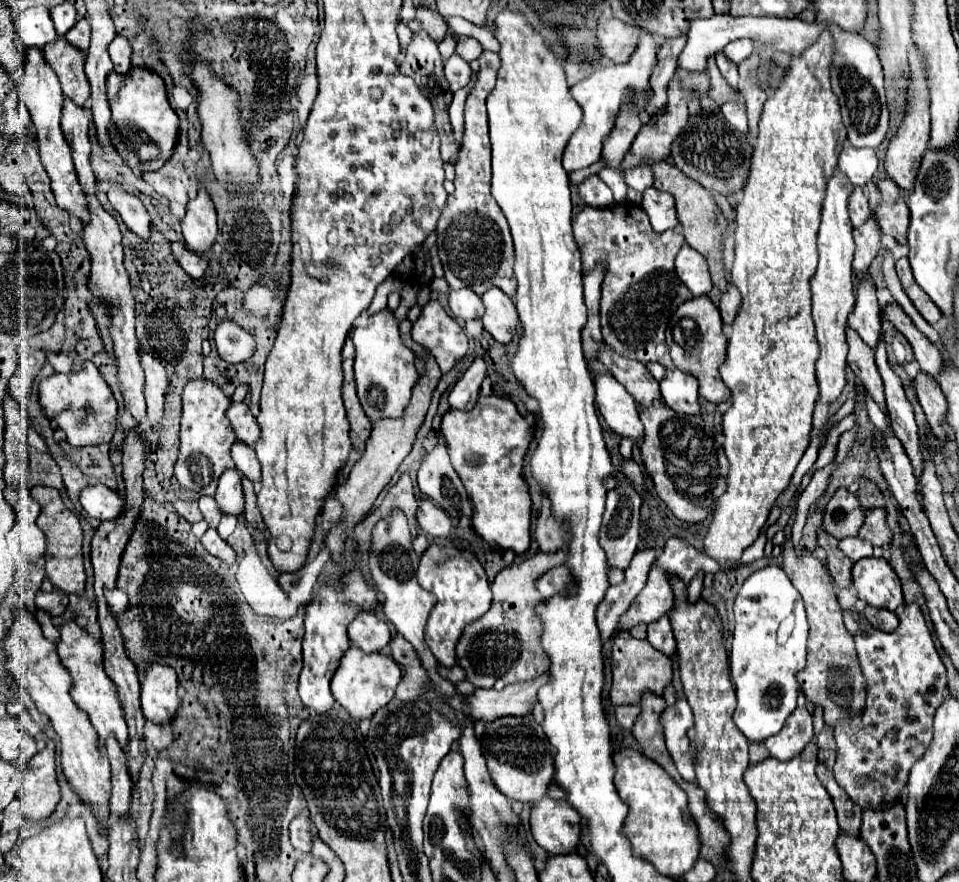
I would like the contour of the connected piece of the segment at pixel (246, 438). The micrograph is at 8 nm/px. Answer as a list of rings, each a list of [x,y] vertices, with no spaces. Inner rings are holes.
[[[231,401],[229,409],[227,409],[227,417],[229,417],[239,441],[243,441],[247,445],[253,445],[257,441],[257,437],[259,437],[257,421],[255,421],[253,413],[249,411],[249,407],[243,401],[241,403]]]

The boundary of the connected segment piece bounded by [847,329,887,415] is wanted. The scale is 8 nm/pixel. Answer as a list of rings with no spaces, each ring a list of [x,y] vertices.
[[[847,329],[847,343],[849,343],[849,355],[847,355],[849,367],[853,369],[857,381],[865,387],[865,391],[879,405],[879,409],[887,415],[885,395],[883,395],[883,381],[879,379],[879,371],[875,367],[873,349],[867,347],[867,343],[863,343],[863,339],[853,329]]]

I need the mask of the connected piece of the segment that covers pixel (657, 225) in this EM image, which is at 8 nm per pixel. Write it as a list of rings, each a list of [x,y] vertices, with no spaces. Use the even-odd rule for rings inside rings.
[[[649,187],[647,191],[643,191],[641,207],[647,211],[649,221],[657,233],[675,229],[675,225],[679,223],[675,211],[675,197],[671,193],[663,193],[655,187]]]

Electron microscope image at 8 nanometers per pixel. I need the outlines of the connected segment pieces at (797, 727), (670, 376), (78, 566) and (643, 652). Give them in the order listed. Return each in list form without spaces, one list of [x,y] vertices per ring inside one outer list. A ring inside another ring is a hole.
[[[797,707],[785,721],[783,729],[773,735],[771,739],[765,739],[765,747],[769,749],[771,757],[787,761],[795,755],[799,755],[807,743],[811,743],[815,737],[813,733],[813,721],[811,713],[805,707]]]
[[[667,371],[667,377],[661,381],[661,397],[673,411],[687,415],[701,415],[699,395],[697,395],[697,379],[679,371]]]
[[[31,487],[31,497],[39,501],[41,505],[41,515],[37,517],[39,529],[45,533],[47,539],[47,549],[45,549],[45,573],[47,579],[63,593],[83,593],[85,587],[85,569],[83,569],[83,555],[81,555],[81,543],[83,543],[83,531],[79,525],[79,519],[75,517],[73,511],[69,511],[61,497],[59,491],[53,487]]]
[[[627,631],[619,633],[613,641],[611,651],[611,665],[613,665],[613,685],[611,685],[611,703],[617,705],[637,705],[639,699],[651,691],[653,695],[663,697],[667,685],[671,685],[673,667],[671,659],[665,657],[661,651],[653,649],[649,641],[639,641],[631,637]]]

